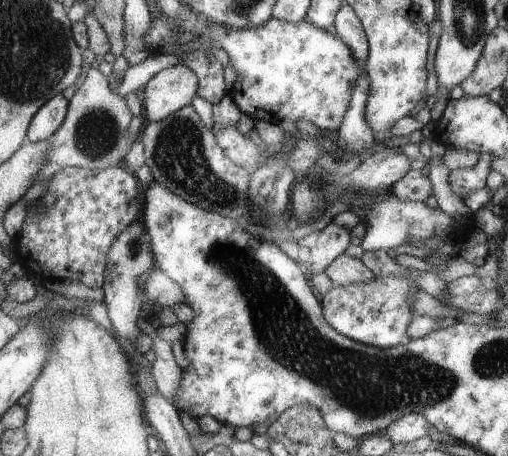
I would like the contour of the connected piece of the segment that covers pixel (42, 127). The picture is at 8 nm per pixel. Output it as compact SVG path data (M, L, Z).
M62 94L47 101L47 104L40 108L35 119L31 121L28 139L31 142L37 142L52 137L62 127L68 108L69 100Z

